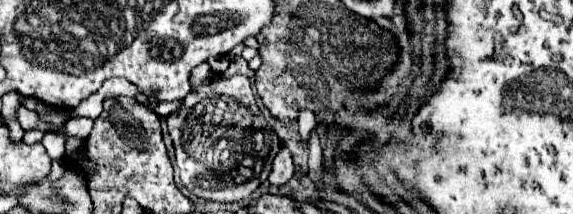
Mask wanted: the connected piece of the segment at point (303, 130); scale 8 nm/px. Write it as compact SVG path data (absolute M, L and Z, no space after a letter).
M300 110L300 112L298 112L298 126L300 126L300 136L302 136L302 140L308 142L310 132L316 128L314 112L310 112L310 110Z

